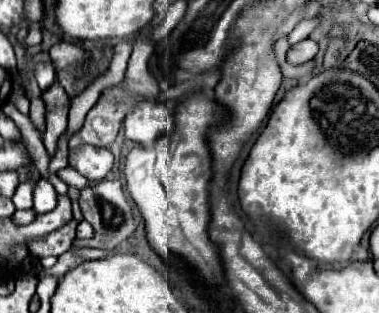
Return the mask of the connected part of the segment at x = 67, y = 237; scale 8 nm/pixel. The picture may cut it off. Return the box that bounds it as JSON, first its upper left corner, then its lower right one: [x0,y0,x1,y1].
[30,221,76,257]

